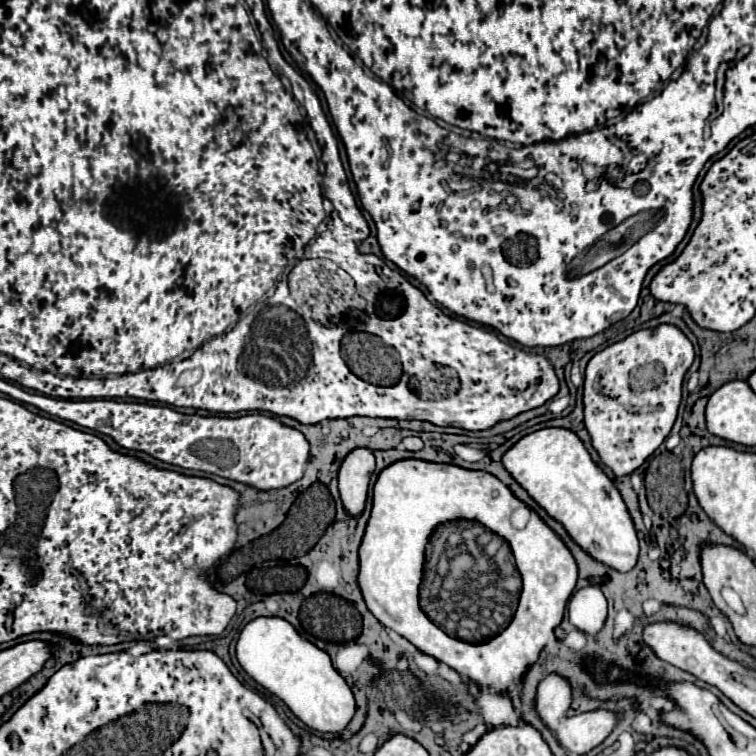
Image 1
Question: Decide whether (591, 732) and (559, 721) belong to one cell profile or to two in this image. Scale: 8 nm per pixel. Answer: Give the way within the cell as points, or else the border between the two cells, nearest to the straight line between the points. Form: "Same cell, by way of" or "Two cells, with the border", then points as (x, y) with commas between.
Same cell, by way of (575, 731)

